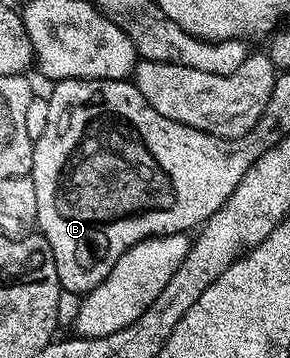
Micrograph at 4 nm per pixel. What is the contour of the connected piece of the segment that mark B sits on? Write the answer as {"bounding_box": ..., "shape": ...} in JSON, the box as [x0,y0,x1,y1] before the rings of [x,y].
{"bounding_box":[28,78,240,292],"shape":[[[64,78],[53,83],[54,91],[48,94],[48,124],[40,127],[34,144],[32,168],[28,177],[36,184],[36,212],[38,213],[37,229],[43,238],[48,240],[52,248],[52,256],[56,260],[58,279],[62,281],[63,291],[82,290],[89,292],[102,283],[112,272],[116,260],[128,252],[137,242],[145,238],[160,238],[163,234],[180,234],[193,231],[207,222],[218,209],[237,190],[240,180],[238,175],[238,138],[218,138],[203,130],[180,124],[176,120],[168,120],[168,116],[160,116],[148,100],[138,91],[133,81],[120,78]]]}

